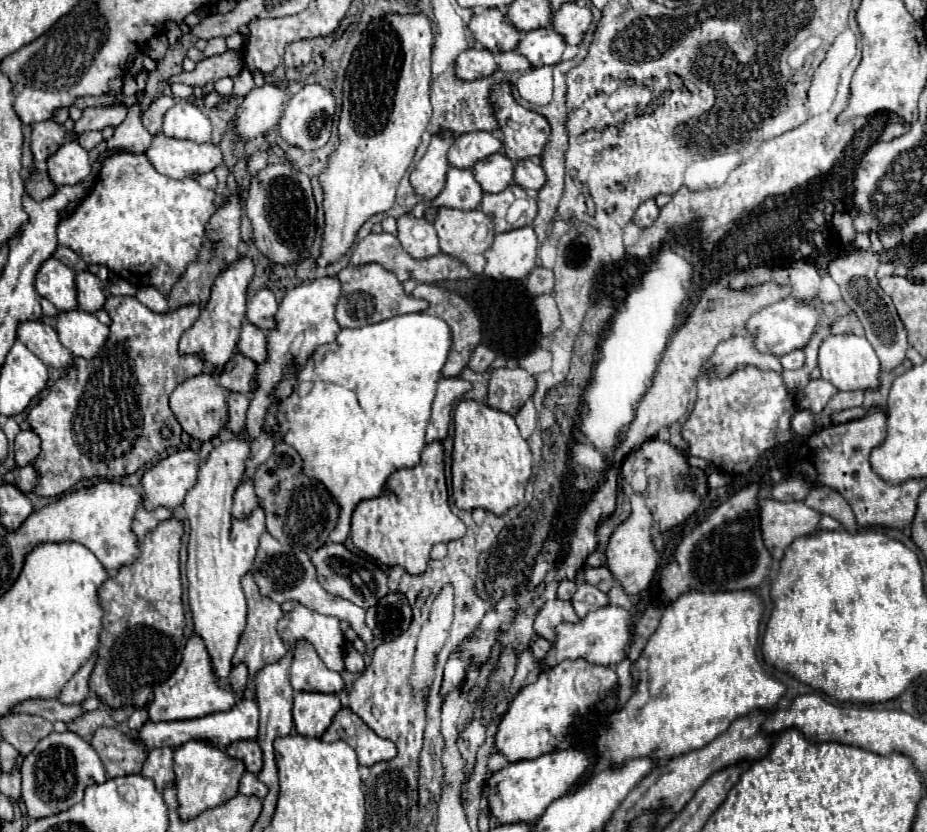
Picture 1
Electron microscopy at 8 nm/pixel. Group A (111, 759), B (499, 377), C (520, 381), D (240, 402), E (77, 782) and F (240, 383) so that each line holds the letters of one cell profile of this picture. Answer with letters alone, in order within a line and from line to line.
A
B C
D
E
F

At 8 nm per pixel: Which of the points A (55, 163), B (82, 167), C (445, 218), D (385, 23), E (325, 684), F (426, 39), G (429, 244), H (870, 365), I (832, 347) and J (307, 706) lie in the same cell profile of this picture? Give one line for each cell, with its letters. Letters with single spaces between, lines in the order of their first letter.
A B
C
D F
E
G
H I
J

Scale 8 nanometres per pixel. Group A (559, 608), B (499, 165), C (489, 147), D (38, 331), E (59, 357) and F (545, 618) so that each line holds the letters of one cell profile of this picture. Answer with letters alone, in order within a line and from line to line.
A F
B
C
D E

